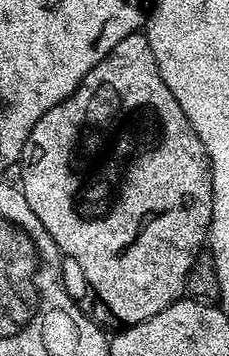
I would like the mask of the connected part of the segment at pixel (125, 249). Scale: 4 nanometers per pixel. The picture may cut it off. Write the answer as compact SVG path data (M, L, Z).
M135 32L124 36L88 76L56 108L48 108L40 120L36 120L36 128L28 136L28 140L22 149L20 159L20 171L22 170L22 182L20 189L23 196L28 200L28 208L36 212L36 217L40 219L40 224L48 228L48 236L62 251L67 259L70 258L78 265L78 270L86 274L86 282L94 289L94 294L122 321L126 326L135 326L137 322L148 320L156 316L156 312L164 312L173 302L186 294L186 281L188 272L196 260L196 256L203 253L208 242L210 233L210 221L212 220L212 176L210 170L210 157L188 116L184 116L184 108L180 108L180 103L176 96L172 96L172 88L164 84L164 76L160 76L160 68L156 64L156 56L152 56L152 44L148 44L145 33Z

